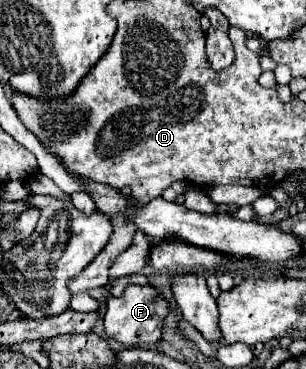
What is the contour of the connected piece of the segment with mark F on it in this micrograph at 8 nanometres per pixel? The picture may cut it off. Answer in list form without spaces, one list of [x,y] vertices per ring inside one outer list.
[[[128,284],[120,298],[114,298],[114,296],[108,298],[108,312],[104,316],[104,328],[106,328],[106,334],[114,338],[116,342],[122,342],[124,346],[140,348],[140,346],[148,346],[160,340],[164,320],[170,312],[172,312],[170,302],[164,300],[154,286]]]

